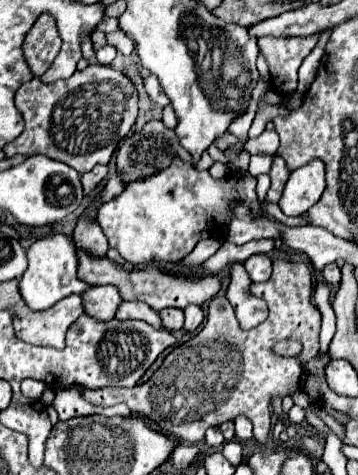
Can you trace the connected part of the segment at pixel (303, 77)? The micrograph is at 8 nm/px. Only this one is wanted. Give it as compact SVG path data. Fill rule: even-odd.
M330 29L328 31L322 31L318 45L304 59L304 63L302 63L300 71L298 71L298 87L296 87L296 93L306 93L308 87L312 85L312 79L316 79L316 71L318 71L318 65L320 65L322 55L324 55L324 45L326 45L328 37L330 37Z

